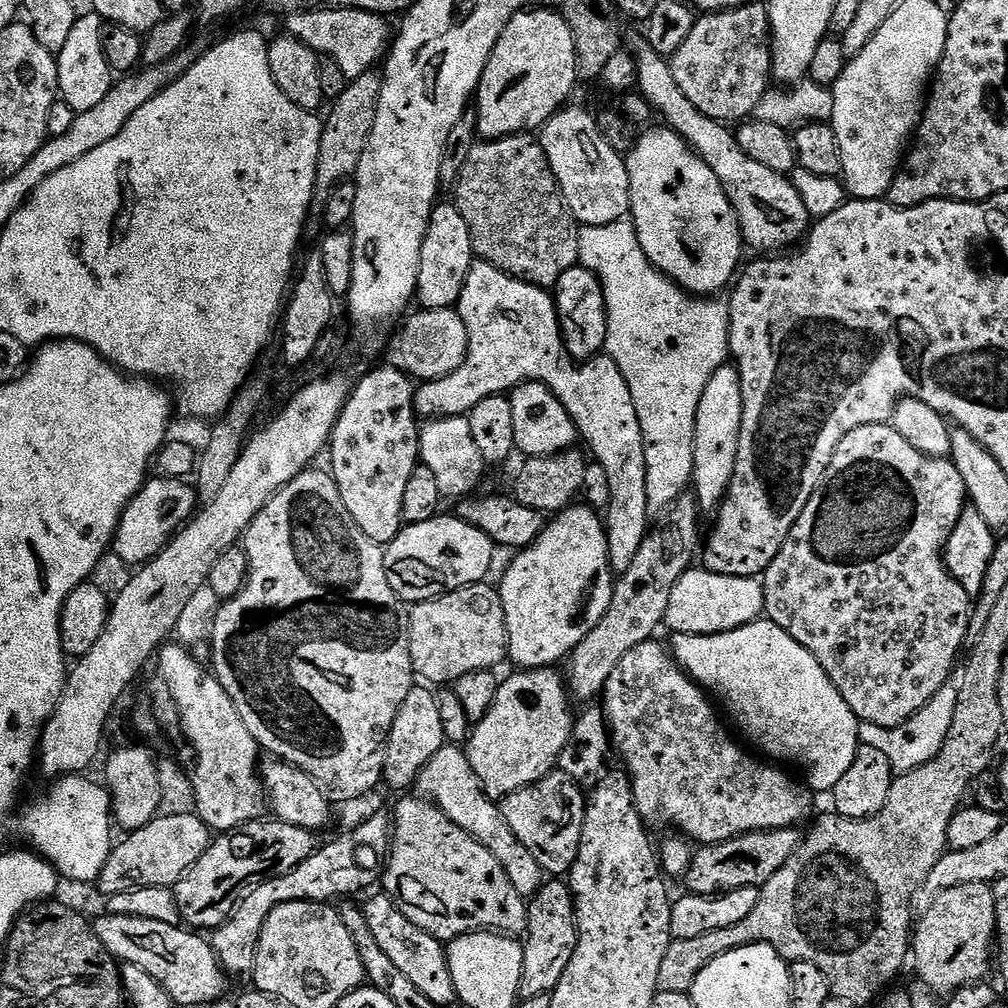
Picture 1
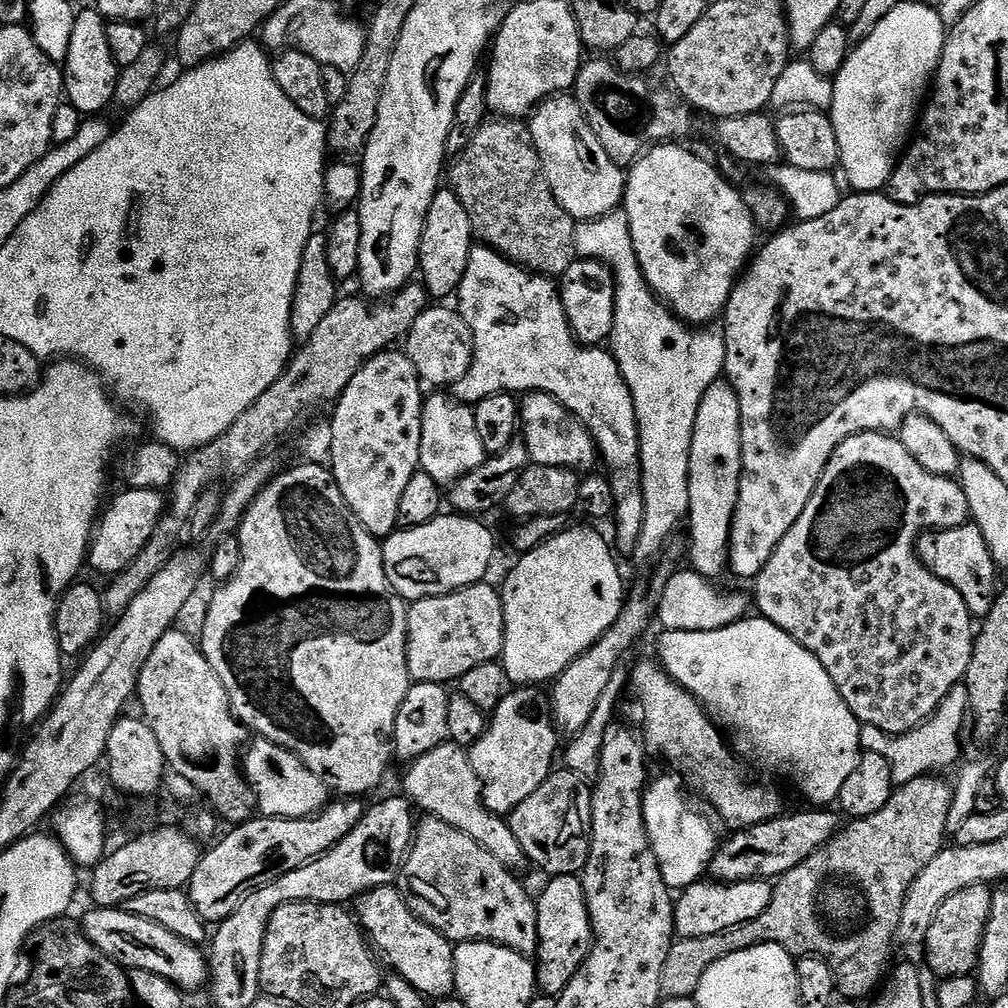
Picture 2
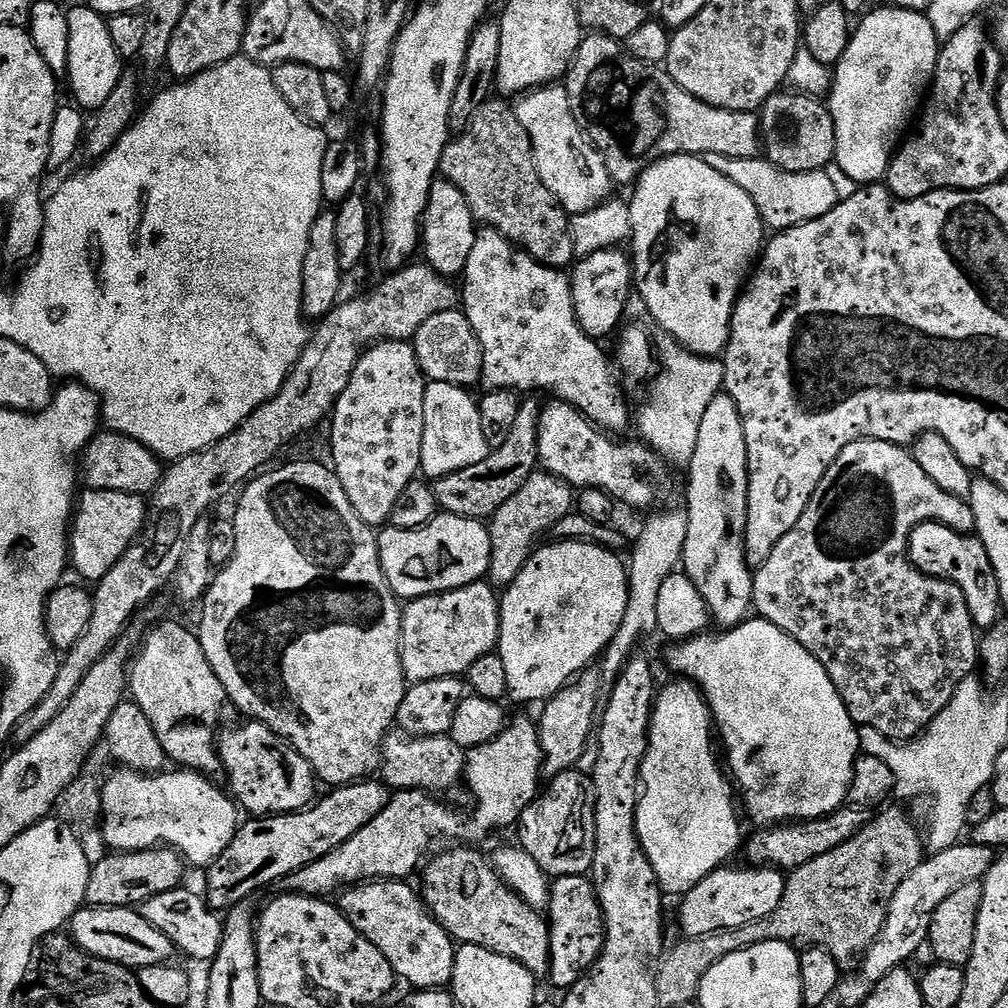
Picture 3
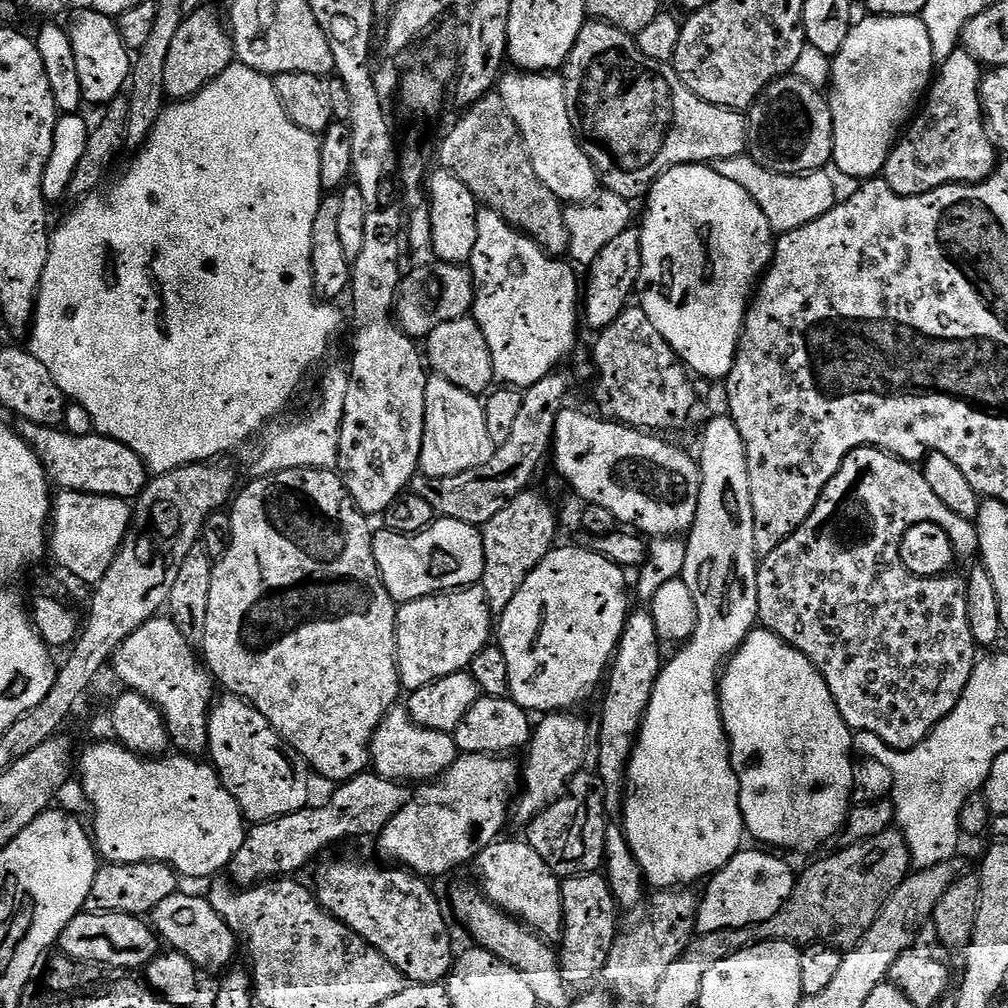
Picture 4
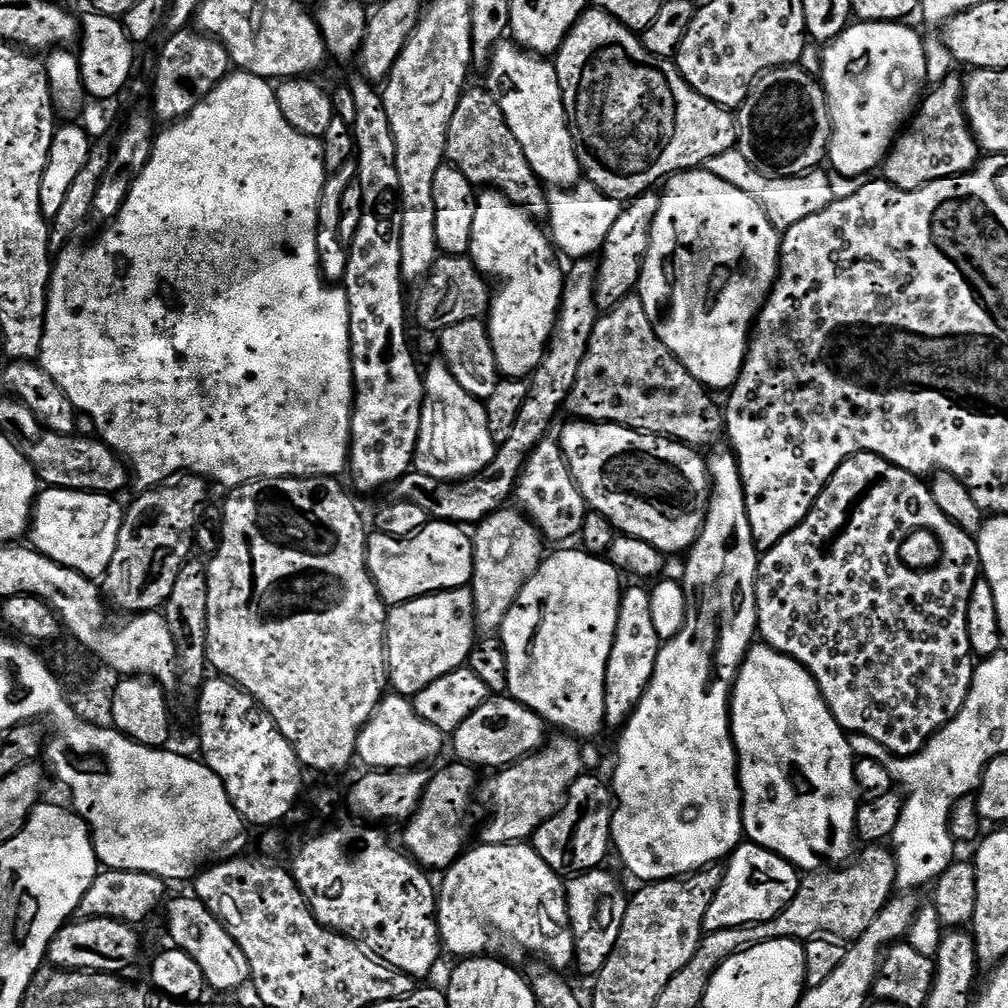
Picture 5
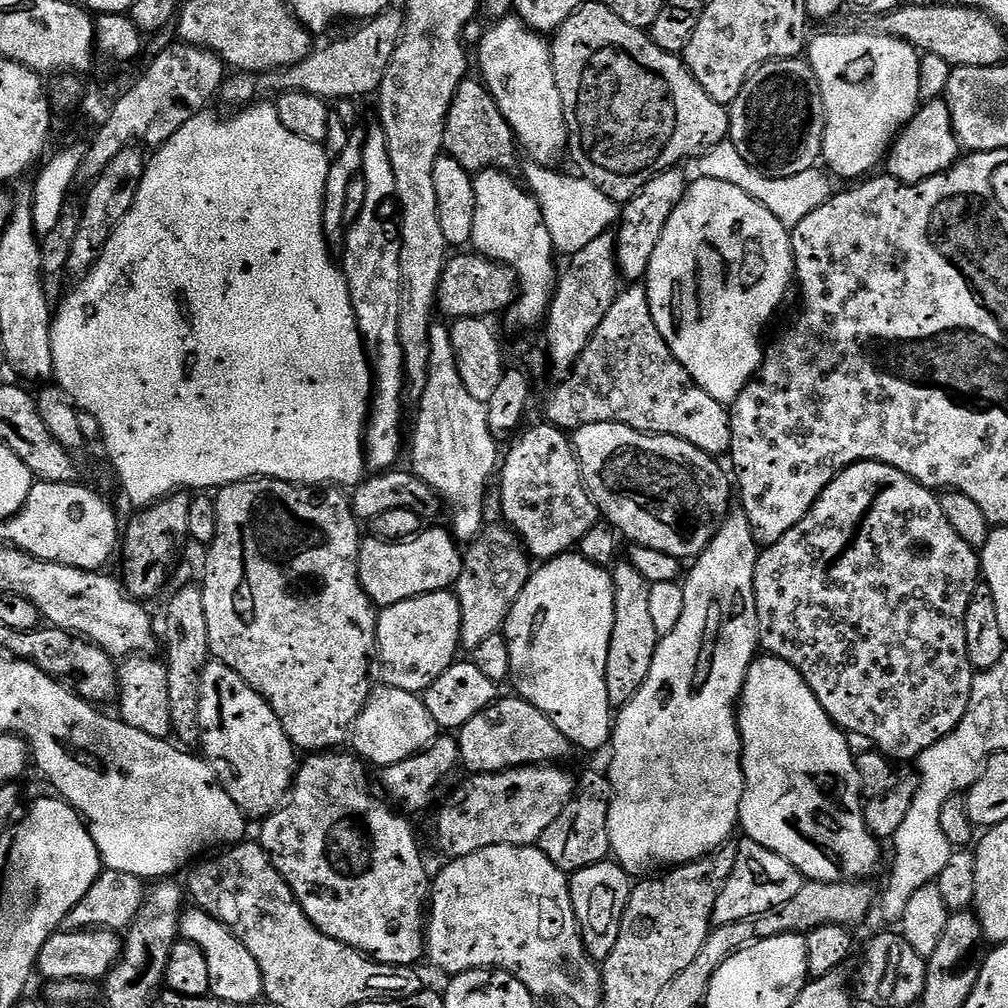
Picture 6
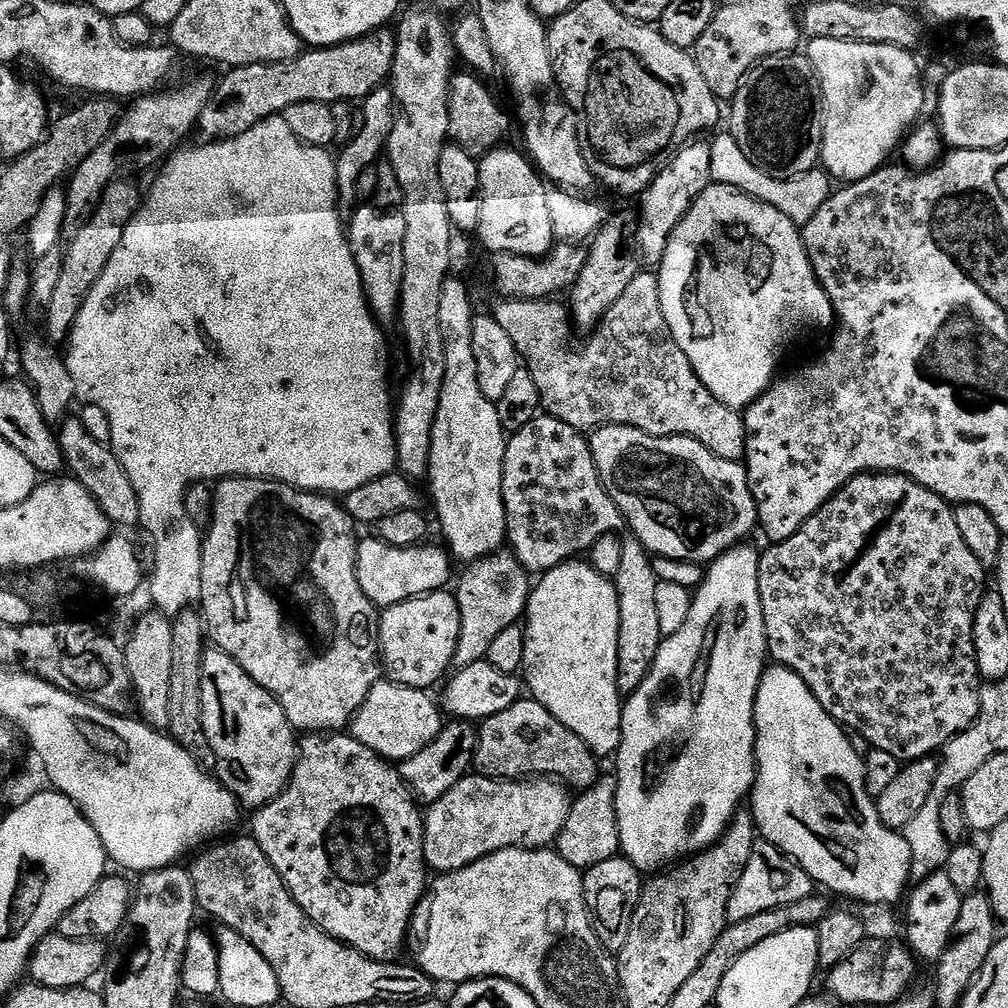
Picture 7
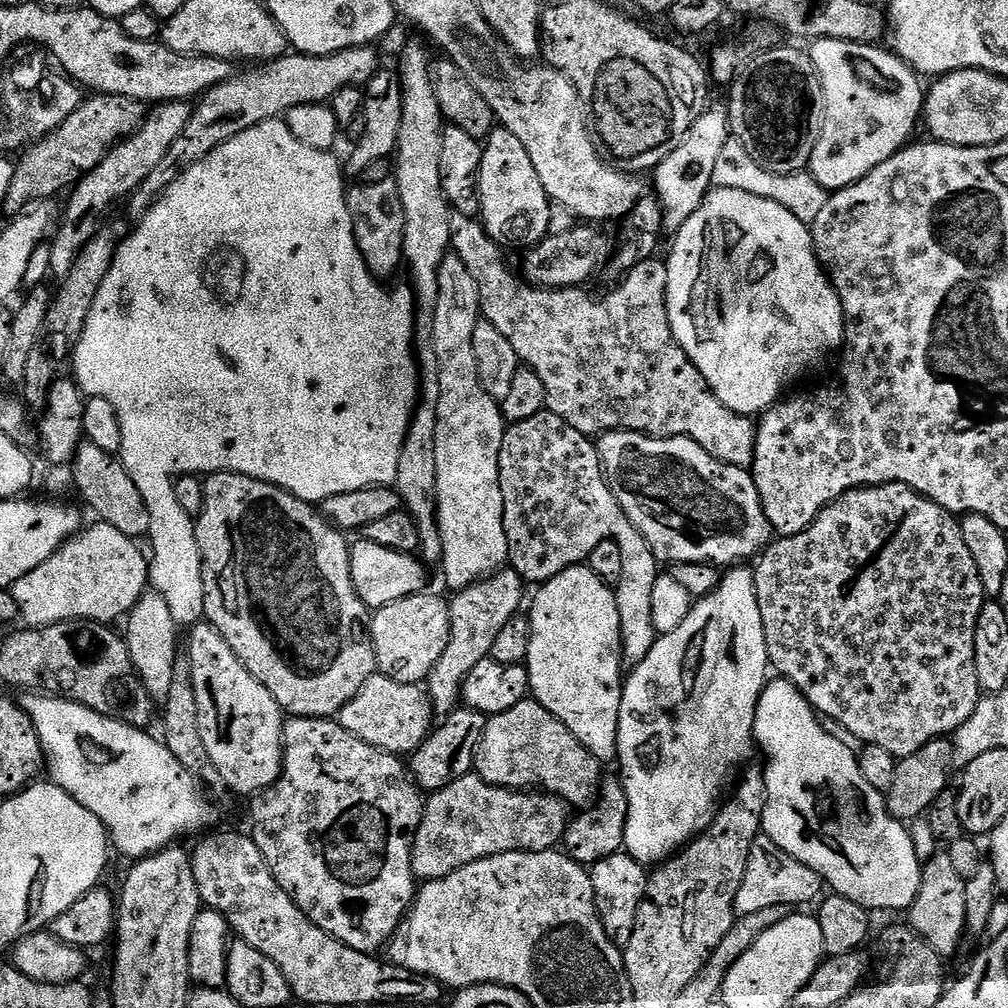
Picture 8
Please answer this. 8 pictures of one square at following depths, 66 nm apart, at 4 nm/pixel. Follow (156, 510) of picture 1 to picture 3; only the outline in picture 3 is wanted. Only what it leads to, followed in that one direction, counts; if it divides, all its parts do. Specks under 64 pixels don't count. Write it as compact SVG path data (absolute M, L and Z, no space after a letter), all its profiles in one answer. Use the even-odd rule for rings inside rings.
M88 490L79 497L78 511L74 516L74 523L70 529L70 564L84 580L99 582L106 578L108 571L128 553L131 544L135 544L144 531L144 522L148 519L148 504L143 496L131 496L130 494L118 494L117 492L97 492Z

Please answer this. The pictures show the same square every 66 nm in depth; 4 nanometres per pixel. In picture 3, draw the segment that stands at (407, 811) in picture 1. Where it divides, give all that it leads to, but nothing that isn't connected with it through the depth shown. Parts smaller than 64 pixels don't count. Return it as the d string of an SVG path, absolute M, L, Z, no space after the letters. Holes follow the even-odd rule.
M452 846L444 851L436 854L441 856L433 855L422 868L422 899L436 921L452 935L453 941L494 950L494 954L514 958L514 962L526 966L533 976L547 977L550 966L547 919L505 884L493 861L476 852L480 850Z

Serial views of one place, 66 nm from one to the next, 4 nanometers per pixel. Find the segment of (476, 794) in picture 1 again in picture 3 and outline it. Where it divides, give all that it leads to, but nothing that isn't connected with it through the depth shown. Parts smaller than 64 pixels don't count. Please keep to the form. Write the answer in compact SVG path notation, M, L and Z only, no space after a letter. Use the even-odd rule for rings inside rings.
M389 734L380 750L378 776L392 790L423 790L429 794L441 794L440 792L448 792L456 783L464 780L465 755L465 749L458 747L449 735L409 738L403 734Z

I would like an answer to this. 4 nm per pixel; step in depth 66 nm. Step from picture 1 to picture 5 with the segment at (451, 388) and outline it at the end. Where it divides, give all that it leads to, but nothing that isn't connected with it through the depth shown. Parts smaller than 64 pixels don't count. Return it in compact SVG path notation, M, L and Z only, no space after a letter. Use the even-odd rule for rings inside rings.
M484 190L476 197L474 234L470 238L468 256L473 266L485 278L492 282L500 280L500 285L495 285L494 288L486 323L488 341L492 344L496 359L497 373L510 380L524 380L531 377L533 370L542 362L548 350L548 343L552 341L552 332L556 329L556 319L560 313L560 303L564 293L565 269L556 265L557 253L554 251L549 233L536 224L539 223L530 213L522 211L498 191Z

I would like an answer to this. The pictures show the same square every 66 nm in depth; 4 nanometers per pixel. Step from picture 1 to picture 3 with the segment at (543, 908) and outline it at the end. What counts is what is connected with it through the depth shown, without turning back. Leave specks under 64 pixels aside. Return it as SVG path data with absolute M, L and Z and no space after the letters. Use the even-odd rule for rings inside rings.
M557 876L551 881L552 889L546 909L548 937L550 938L550 966L547 979L559 990L573 988L587 974L604 949L604 915L598 902L596 887L588 876Z

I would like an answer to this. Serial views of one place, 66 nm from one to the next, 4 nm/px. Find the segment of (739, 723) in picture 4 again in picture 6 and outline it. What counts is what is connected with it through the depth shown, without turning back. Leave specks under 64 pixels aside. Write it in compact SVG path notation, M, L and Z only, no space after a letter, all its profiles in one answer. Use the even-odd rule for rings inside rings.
M771 654L761 655L753 660L748 677L744 683L744 691L741 692L738 701L738 723L742 737L742 759L744 762L744 793L740 803L739 827L744 828L743 835L747 839L758 842L764 848L770 849L774 854L786 858L786 862L794 865L801 876L817 884L850 884L864 882L868 875L880 864L881 841L870 834L870 830L864 821L862 811L862 789L860 786L860 774L856 766L856 756L851 746L848 745L848 736L836 727L834 721L826 714L826 710L814 698L810 686L802 678L796 668L790 666L785 660L778 659Z

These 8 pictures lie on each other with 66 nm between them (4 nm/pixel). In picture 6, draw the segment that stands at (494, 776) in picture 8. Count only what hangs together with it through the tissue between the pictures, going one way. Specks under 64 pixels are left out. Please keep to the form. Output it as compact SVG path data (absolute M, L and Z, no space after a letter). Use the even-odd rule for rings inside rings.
M497 699L482 714L474 714L466 726L458 729L460 741L460 764L468 767L472 774L485 772L506 772L509 768L544 766L549 762L560 762L572 750L572 745L550 722L542 710L538 710L529 700Z

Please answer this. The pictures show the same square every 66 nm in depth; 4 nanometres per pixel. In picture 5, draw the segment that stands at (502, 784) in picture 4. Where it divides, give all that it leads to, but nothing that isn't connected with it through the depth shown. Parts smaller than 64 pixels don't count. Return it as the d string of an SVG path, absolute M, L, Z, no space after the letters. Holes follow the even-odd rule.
M451 762L441 772L432 772L428 789L422 794L418 810L403 825L404 844L409 856L425 870L446 870L464 855L464 815L472 800L472 787L476 784L477 769L470 764Z

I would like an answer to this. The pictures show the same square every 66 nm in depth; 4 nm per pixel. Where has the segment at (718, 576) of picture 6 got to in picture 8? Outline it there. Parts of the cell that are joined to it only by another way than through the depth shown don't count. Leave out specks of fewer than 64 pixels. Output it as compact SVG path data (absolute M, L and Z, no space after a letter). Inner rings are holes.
M748 566L729 567L721 575L718 587L710 595L699 597L693 603L690 614L686 614L686 622L682 622L682 626L678 626L678 630L665 632L657 638L650 654L646 654L644 661L637 668L633 668L627 673L626 679L623 681L624 693L618 714L616 760L618 765L620 764L618 772L624 781L626 798L628 799L628 817L626 818L623 851L633 856L638 863L645 866L663 864L666 858L679 852L685 844L695 840L701 832L705 832L712 825L712 820L716 817L722 803L721 797L725 795L724 787L727 786L728 779L730 779L730 784L733 777L737 775L738 769L751 761L748 759L752 756L752 748L754 752L756 707L769 676L770 665L768 663L768 651L766 650L766 638L762 630L762 610L758 610L758 598L756 597L756 573Z

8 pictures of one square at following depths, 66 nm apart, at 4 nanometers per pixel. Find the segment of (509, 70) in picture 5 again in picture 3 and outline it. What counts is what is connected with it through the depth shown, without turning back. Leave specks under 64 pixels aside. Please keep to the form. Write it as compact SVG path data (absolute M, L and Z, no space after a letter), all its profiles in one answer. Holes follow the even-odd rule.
M545 86L519 97L514 107L518 122L530 134L532 153L539 177L554 198L569 214L589 212L613 195L614 185L602 162L602 154L593 146L584 127L570 110L568 89L564 86Z

